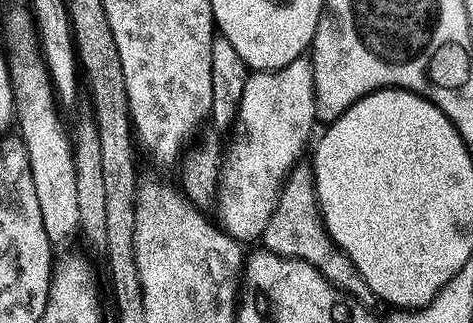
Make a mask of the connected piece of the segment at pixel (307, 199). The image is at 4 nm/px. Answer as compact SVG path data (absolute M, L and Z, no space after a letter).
M299 164L288 174L283 183L277 208L273 216L269 216L269 224L265 224L265 232L261 239L262 249L280 254L286 258L305 260L313 264L333 285L360 304L372 301L373 295L369 284L357 272L357 268L343 254L343 249L329 236L323 227L323 216L319 213L319 201L315 195L315 171L310 165Z

